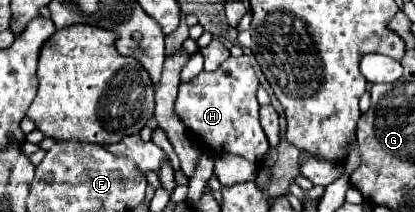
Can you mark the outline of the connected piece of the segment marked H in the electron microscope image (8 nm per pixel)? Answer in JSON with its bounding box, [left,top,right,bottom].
[175,57,269,163]

